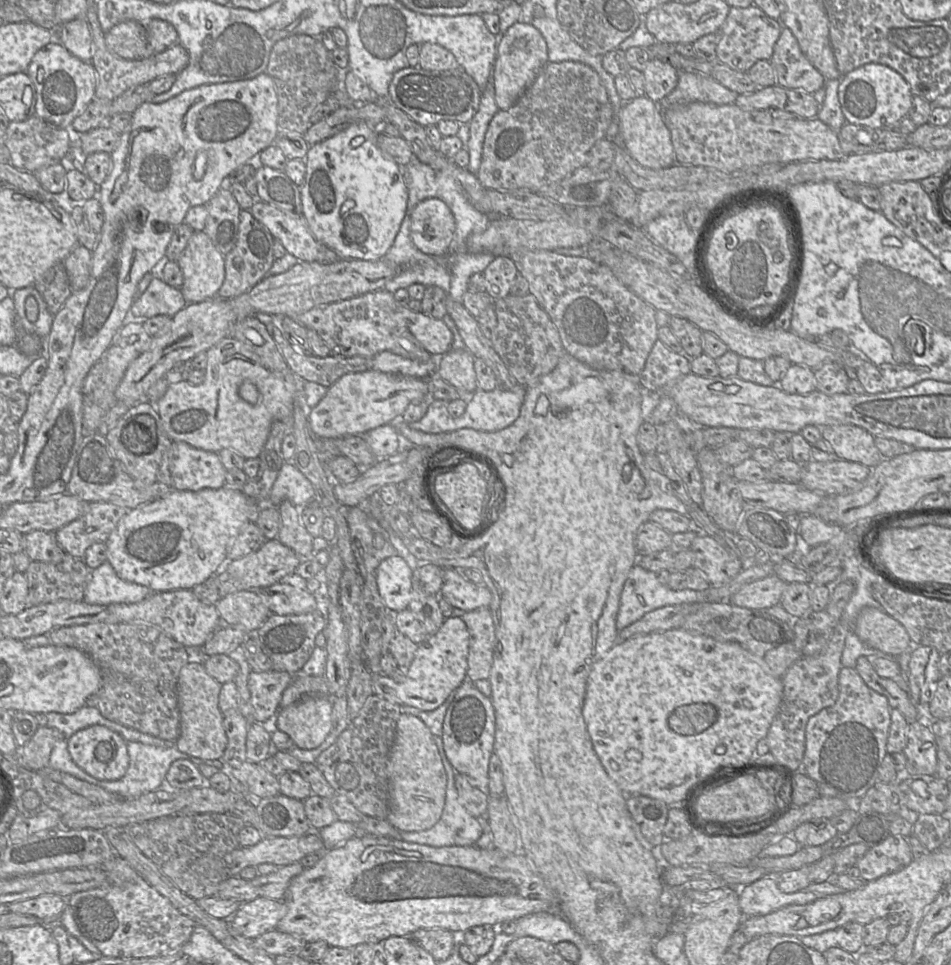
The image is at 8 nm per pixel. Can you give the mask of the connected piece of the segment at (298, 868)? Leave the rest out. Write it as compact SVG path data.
M300 862L279 867L268 875L257 875L251 882L257 887L259 897L284 900L290 881L304 871Z

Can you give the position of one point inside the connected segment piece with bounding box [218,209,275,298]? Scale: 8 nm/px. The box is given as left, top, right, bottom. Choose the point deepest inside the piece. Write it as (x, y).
(250, 260)

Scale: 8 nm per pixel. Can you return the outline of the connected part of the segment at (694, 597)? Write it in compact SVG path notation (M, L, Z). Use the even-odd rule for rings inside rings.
M636 563L630 570L620 596L620 605L616 619L618 631L641 619L646 613L667 605L682 603L707 602L709 588L702 591L691 589L672 590L667 585L661 584L655 572L644 569Z

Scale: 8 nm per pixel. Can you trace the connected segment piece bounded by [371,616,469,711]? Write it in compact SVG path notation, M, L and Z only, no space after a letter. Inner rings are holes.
M461 617L445 618L439 630L418 644L415 657L405 669L405 680L401 683L392 678L372 674L373 695L378 695L391 703L432 711L441 706L467 679L469 654L469 631Z

